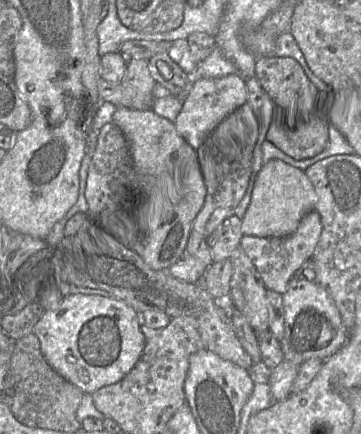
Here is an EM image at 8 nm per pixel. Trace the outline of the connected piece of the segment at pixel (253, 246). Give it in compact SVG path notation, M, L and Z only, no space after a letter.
M314 209L300 221L296 231L287 237L255 237L243 235L240 247L252 261L267 289L282 295L286 292L293 274L310 258L322 232L319 213Z

